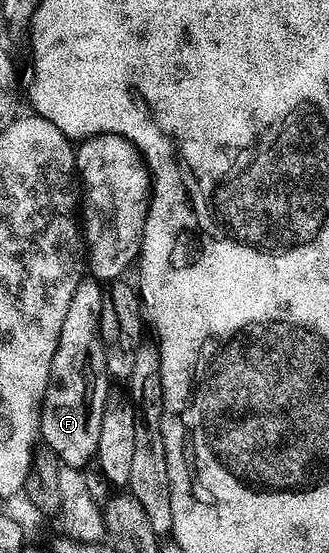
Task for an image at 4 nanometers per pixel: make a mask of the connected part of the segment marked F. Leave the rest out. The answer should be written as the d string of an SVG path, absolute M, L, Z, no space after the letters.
M84 278L65 315L60 341L53 355L51 381L44 394L40 422L42 443L53 449L60 465L69 468L83 470L87 463L95 460L97 442L101 438L101 420L109 406L109 377L99 325L104 311L104 285L94 278Z

